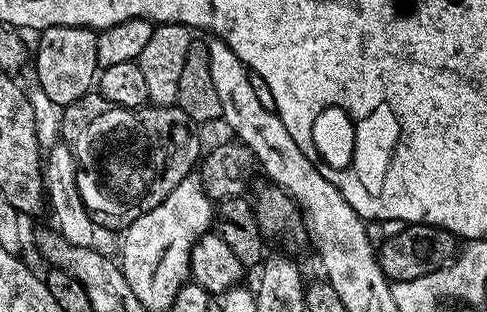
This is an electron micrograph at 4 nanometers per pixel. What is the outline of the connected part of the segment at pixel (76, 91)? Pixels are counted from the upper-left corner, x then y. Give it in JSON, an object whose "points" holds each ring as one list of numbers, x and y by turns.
{"points":[[51,26,45,30,39,31,36,42,36,50,34,46,34,62,36,58,36,78,35,85,42,88,42,92,46,92,46,96,50,96,50,100,57,108,63,108,75,101,88,97,89,91,93,89,94,83,98,78,98,40,96,39,97,31,89,28,89,26]]}

